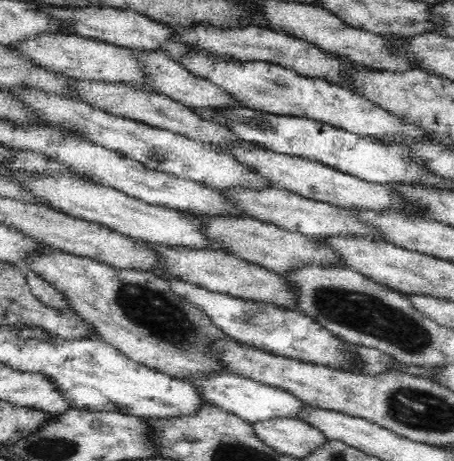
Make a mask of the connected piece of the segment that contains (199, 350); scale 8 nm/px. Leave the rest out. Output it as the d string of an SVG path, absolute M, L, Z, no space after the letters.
M46 244L34 248L31 252L26 252L25 256L23 257L22 268L25 271L32 271L36 273L36 275L39 275L46 283L49 283L50 285L52 285L52 287L54 287L54 289L57 289L57 292L61 293L66 298L70 309L72 309L75 315L77 315L83 321L93 324L96 330L100 332L100 335L102 336L104 342L108 342L116 346L125 356L128 356L132 361L144 364L148 368L164 372L165 374L168 374L169 376L172 376L174 378L191 376L196 372L202 372L206 375L227 372L221 371L219 363L217 363L215 359L212 359L209 353L205 353L205 351L203 351L203 349L205 348L206 340L209 340L210 338L212 338L213 340L217 337L226 338L225 333L220 331L220 329L218 329L197 307L194 307L187 301L176 297L171 292L167 280L162 278L161 275L153 274L151 271L136 270L134 268L117 268L114 265L102 263L89 257L77 256Z

